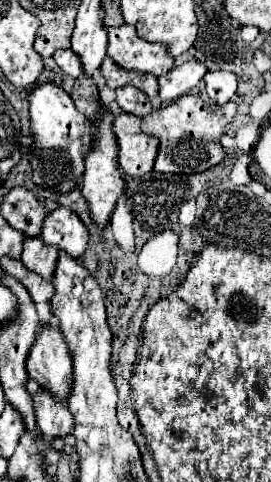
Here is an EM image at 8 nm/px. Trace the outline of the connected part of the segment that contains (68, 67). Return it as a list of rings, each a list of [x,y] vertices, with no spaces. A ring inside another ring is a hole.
[[[57,50],[53,54],[53,60],[57,62],[57,66],[71,78],[81,76],[81,64],[79,64],[79,56],[75,56],[75,52],[69,50]]]

